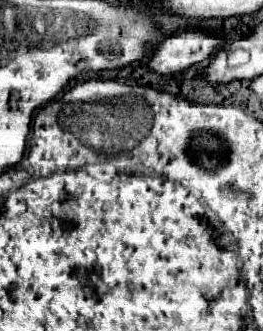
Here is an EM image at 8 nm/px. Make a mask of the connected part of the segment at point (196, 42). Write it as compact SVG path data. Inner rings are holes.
M203 31L175 33L155 45L147 67L157 75L181 73L191 65L209 61L221 43L223 39Z

